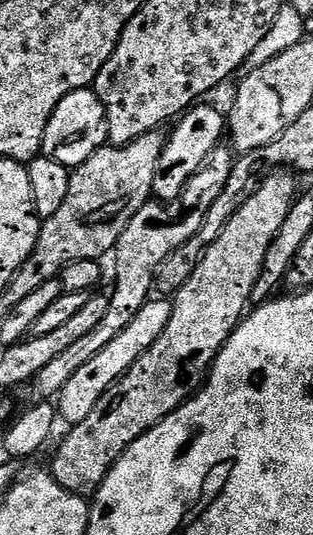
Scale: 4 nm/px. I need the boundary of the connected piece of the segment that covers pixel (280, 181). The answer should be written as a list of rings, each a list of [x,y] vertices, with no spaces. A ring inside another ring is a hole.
[[[291,172],[270,174],[257,192],[237,208],[213,248],[205,252],[205,260],[197,264],[197,272],[174,294],[169,324],[165,324],[165,332],[157,336],[153,348],[107,389],[105,396],[97,400],[97,408],[81,424],[68,429],[49,466],[49,473],[61,488],[94,499],[111,466],[117,464],[129,444],[203,389],[215,357],[223,351],[223,345],[252,305],[253,284],[261,276],[265,252],[269,252],[269,244],[281,232],[281,224],[285,224],[285,216],[289,216],[289,208],[297,197],[294,177]]]

